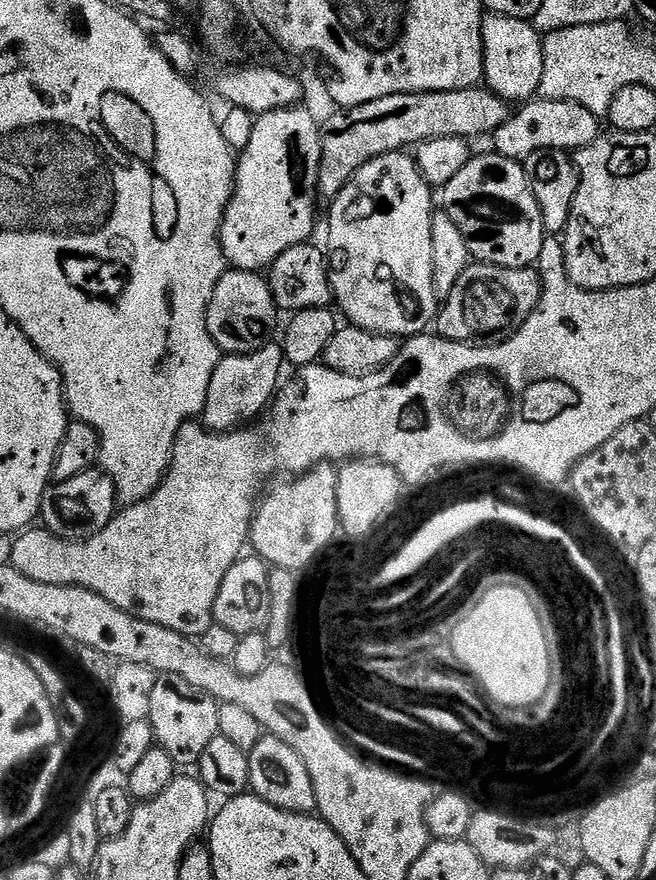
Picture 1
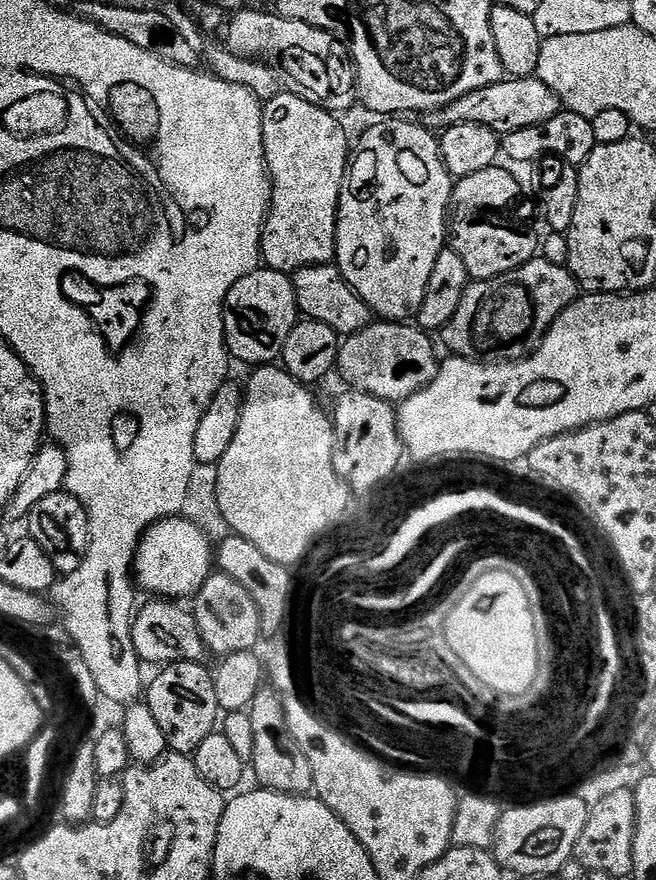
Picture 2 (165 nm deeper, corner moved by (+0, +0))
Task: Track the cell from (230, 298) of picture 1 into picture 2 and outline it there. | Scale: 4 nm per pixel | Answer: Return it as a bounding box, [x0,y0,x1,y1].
[224,266,297,366]

